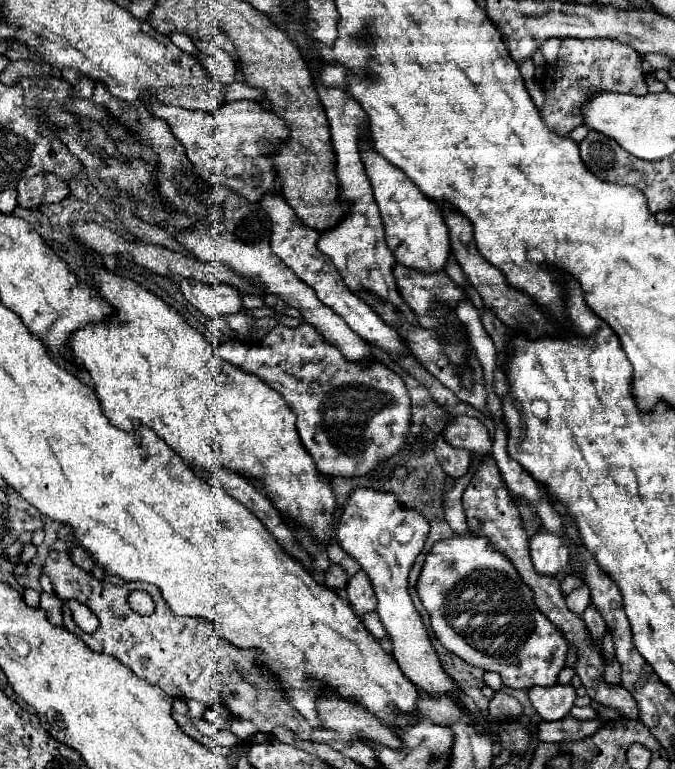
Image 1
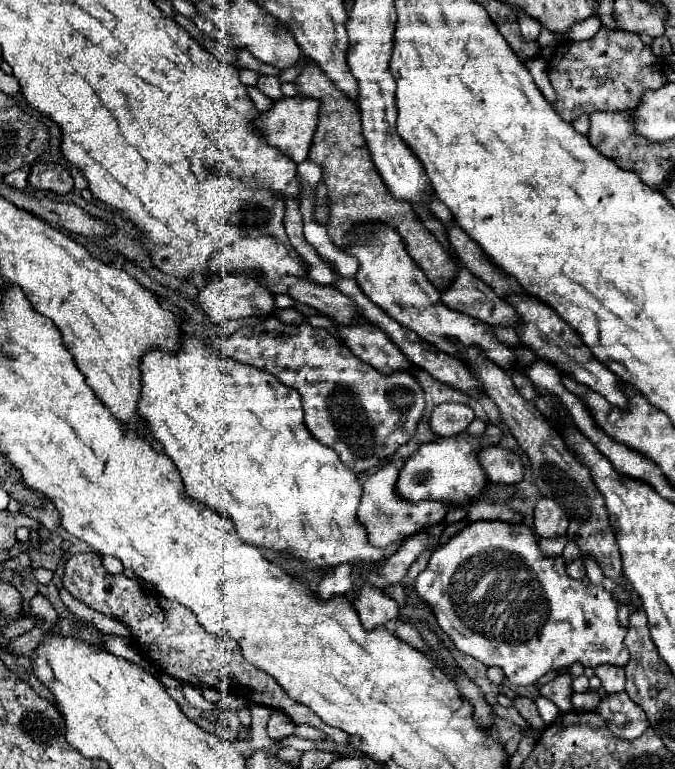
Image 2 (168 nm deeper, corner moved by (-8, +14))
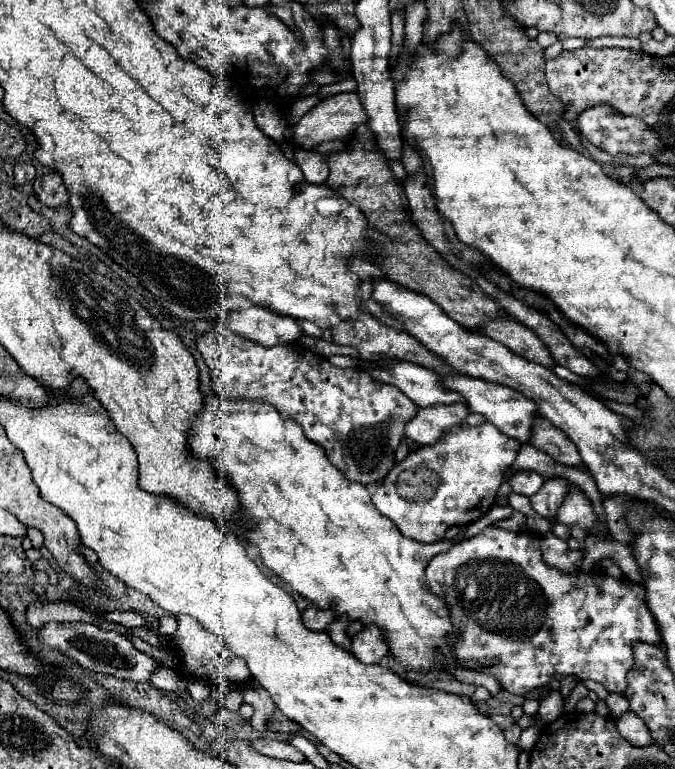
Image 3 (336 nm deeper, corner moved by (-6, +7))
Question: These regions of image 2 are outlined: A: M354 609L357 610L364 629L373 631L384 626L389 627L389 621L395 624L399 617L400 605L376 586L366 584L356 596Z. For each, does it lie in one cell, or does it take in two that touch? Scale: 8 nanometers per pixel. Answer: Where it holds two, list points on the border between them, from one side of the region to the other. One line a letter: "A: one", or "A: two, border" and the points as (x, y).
A: one

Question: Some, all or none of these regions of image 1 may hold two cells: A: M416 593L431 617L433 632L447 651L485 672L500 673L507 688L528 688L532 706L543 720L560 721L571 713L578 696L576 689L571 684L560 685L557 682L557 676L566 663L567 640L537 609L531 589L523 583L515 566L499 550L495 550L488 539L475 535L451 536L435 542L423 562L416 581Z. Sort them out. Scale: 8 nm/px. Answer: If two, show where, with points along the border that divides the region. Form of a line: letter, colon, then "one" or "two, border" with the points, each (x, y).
A: two, border (557, 683), (549, 686), (534, 685), (528, 688)

